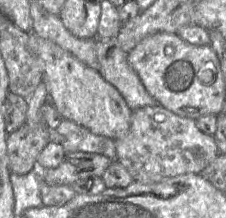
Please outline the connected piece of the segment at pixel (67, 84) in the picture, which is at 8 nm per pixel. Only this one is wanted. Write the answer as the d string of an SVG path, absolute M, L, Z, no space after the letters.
M32 31L28 33L28 48L43 63L47 100L64 119L114 140L121 139L128 133L132 110L120 92L98 70L85 65L56 43L41 38Z

